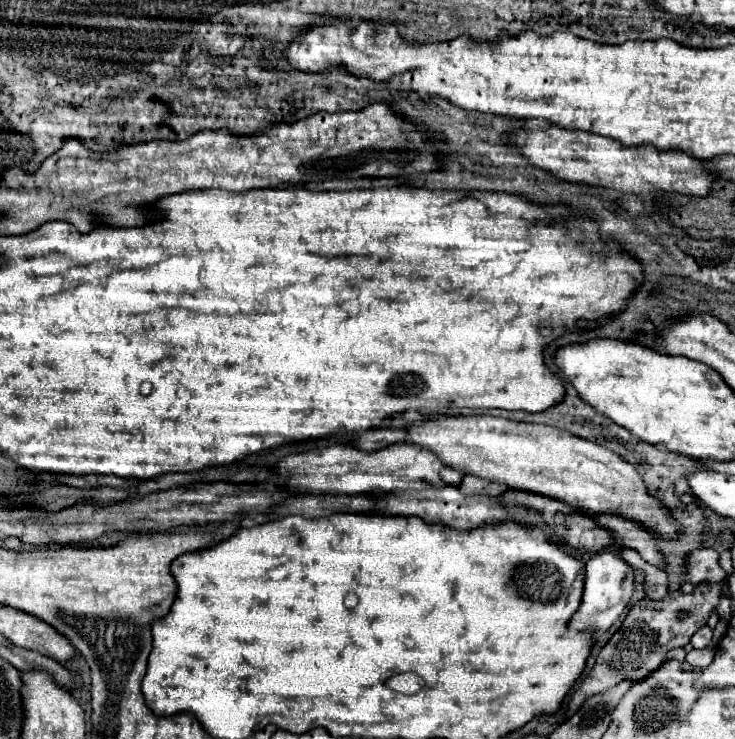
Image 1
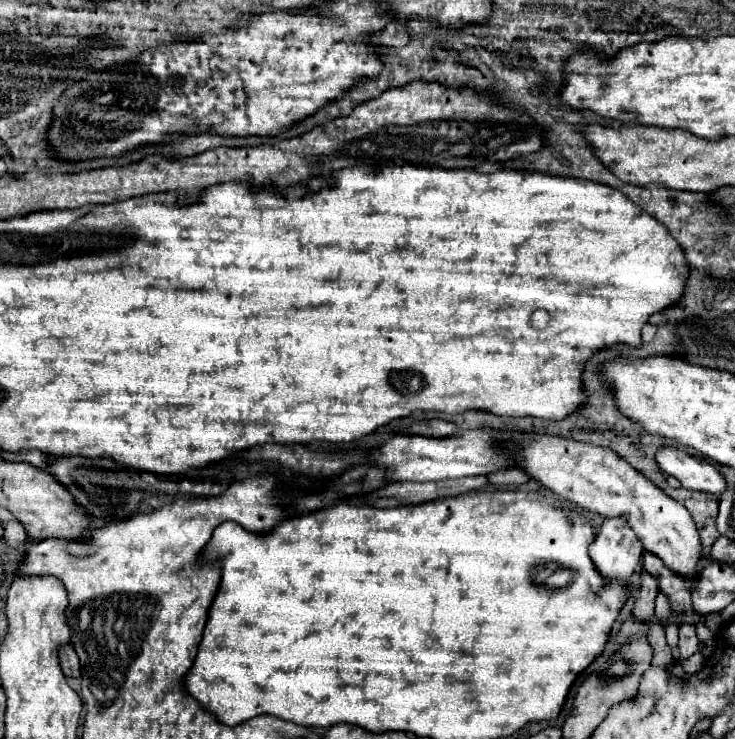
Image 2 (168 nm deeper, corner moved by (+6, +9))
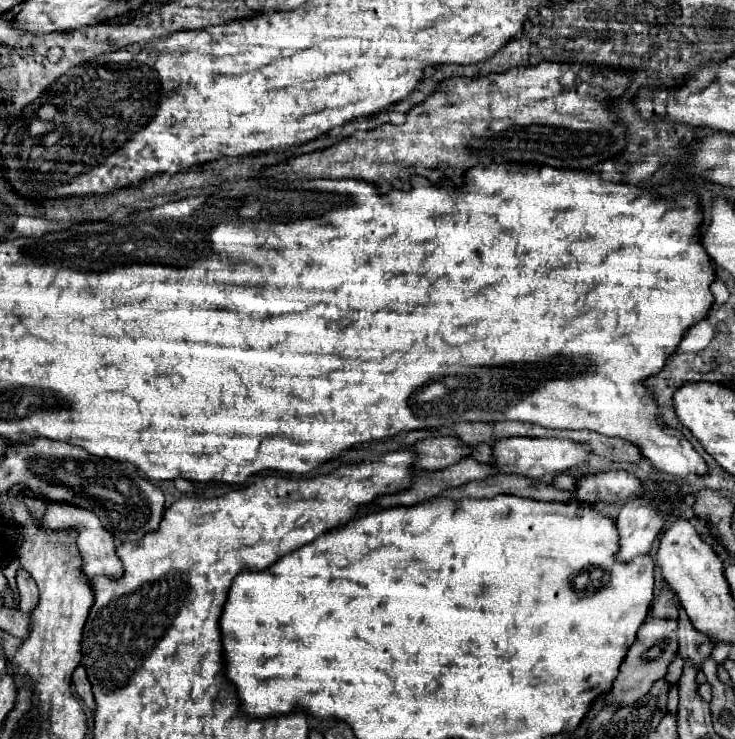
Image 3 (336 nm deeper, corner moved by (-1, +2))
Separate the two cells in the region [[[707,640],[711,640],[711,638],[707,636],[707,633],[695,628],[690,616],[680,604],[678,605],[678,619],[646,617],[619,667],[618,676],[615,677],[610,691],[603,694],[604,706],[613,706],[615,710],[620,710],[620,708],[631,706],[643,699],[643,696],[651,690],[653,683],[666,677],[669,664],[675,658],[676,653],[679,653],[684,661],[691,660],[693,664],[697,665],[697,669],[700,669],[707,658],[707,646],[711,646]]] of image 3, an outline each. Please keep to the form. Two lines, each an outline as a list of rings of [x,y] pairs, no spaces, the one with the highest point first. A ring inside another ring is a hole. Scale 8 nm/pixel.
[[[678,605],[678,653],[684,661],[691,660],[700,669],[707,658],[707,646],[711,646],[707,640],[711,640],[707,633],[695,628],[690,616]]]
[[[646,617],[642,626],[637,631],[635,641],[629,647],[627,655],[623,659],[610,691],[604,693],[604,706],[613,706],[620,710],[631,706],[643,699],[649,693],[653,683],[666,677],[668,667],[678,653],[678,622],[677,619],[655,619]]]

